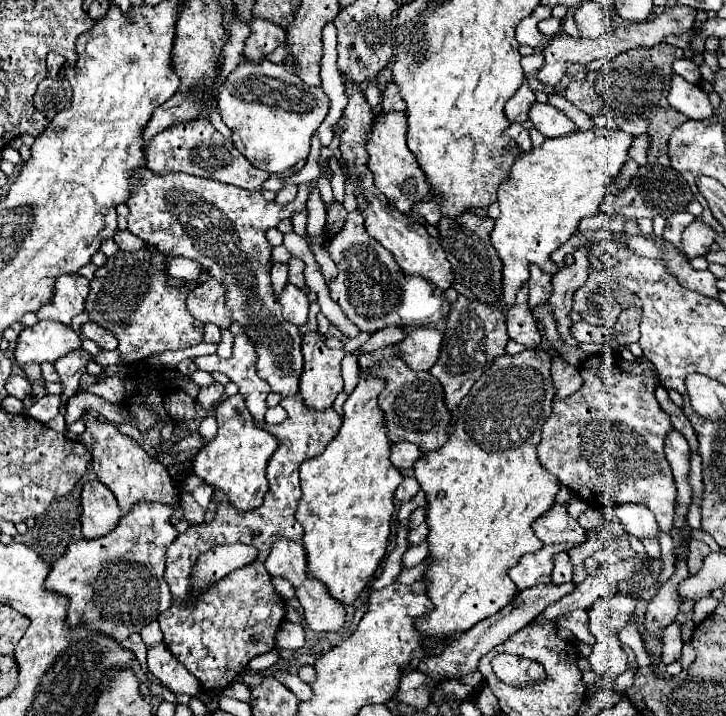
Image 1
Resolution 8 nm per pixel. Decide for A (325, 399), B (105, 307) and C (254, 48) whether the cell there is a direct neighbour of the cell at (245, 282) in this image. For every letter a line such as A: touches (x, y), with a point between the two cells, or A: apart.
A: touches (302, 364)
B: touches (157, 250)
C: apart

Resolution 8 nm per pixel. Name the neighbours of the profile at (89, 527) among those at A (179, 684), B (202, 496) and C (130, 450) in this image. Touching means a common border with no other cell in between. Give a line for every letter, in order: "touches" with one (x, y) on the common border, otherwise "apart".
A: apart
B: apart
C: touches (111, 493)

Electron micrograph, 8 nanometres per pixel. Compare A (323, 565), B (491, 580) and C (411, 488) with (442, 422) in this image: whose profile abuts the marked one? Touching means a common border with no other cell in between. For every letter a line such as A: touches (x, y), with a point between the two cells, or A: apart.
A: touches (381, 392)
B: touches (448, 436)
C: apart

